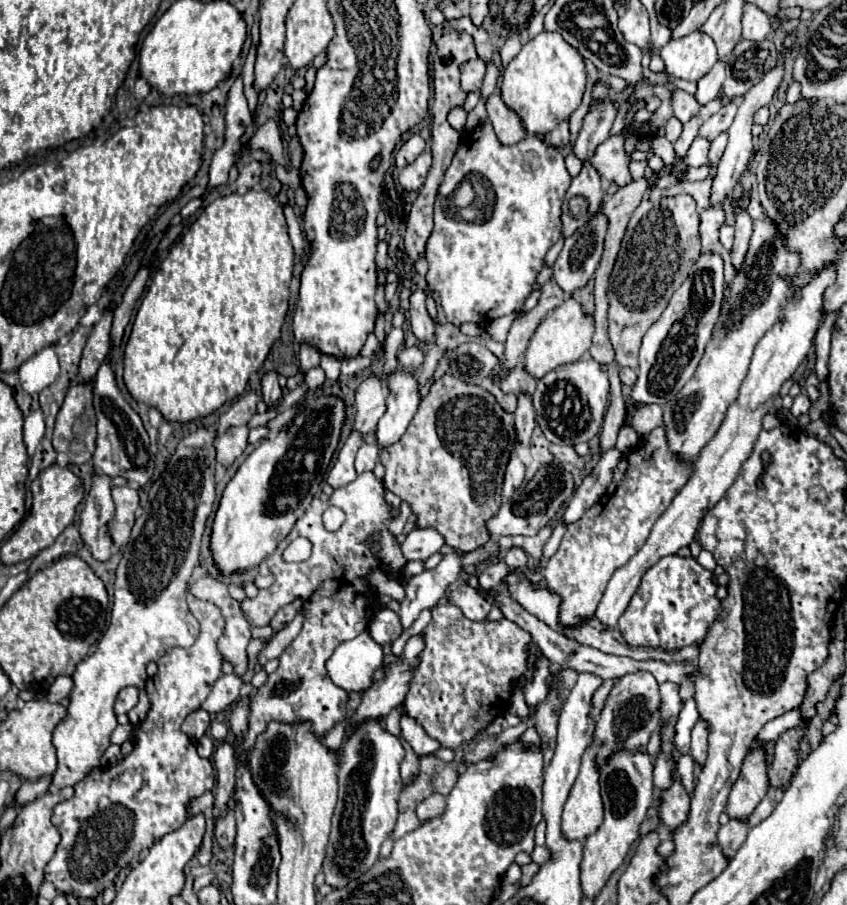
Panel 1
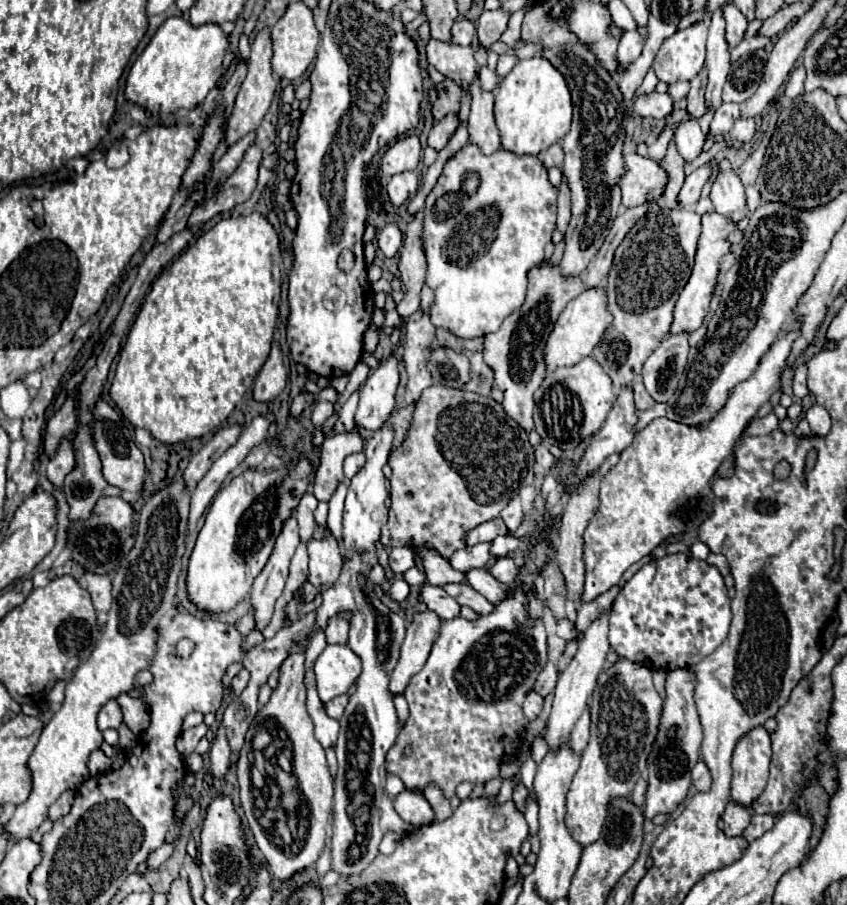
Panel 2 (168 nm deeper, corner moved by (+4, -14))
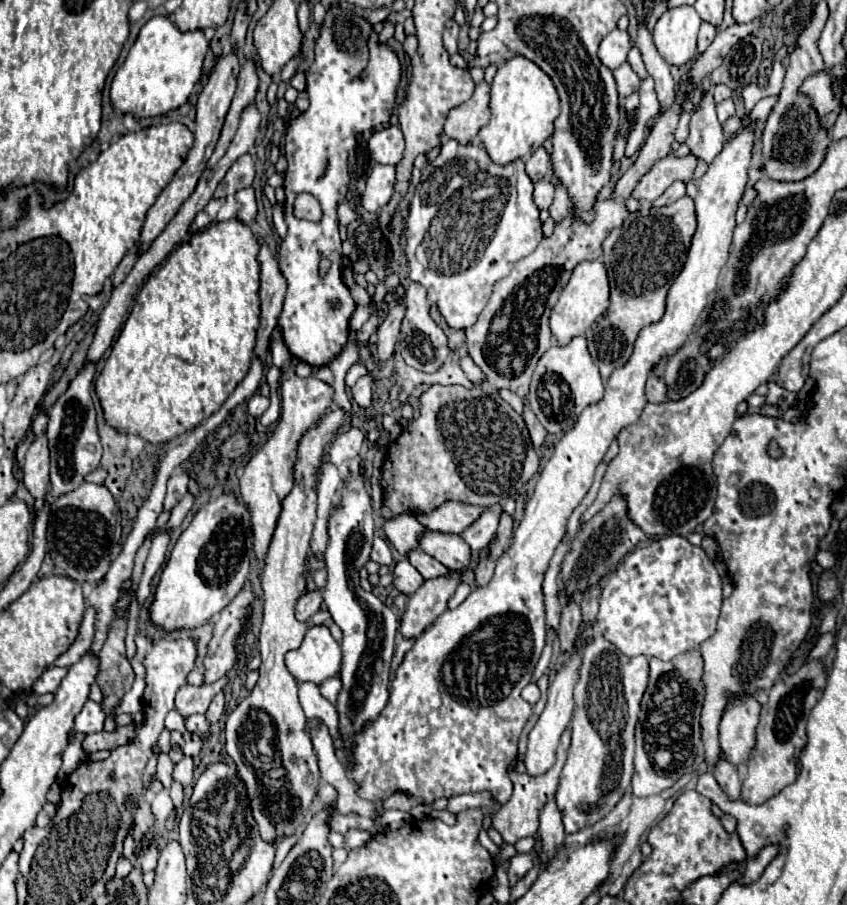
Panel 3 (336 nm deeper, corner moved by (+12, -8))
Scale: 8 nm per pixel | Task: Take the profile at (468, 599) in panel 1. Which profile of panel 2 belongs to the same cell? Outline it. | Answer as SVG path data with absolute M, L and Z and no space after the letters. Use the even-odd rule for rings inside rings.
M423 584L421 586L421 596L419 596L429 610L433 610L441 620L453 620L459 616L461 606L459 602L455 602L455 598L451 598L441 586L431 586L431 584Z

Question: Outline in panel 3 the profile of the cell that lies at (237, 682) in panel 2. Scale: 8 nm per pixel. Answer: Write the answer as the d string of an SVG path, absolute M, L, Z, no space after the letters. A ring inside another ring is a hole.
M223 676L211 685L191 686L191 684L183 684L175 696L175 710L183 718L189 718L191 714L205 714L213 696L223 690L226 684L227 676Z

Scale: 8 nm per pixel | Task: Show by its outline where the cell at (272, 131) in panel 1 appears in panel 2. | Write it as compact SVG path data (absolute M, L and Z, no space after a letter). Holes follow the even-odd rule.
M251 144L245 152L241 164L237 166L237 170L227 176L227 180L223 182L219 192L213 198L209 198L205 206L193 210L193 214L187 220L187 228L197 228L197 224L205 224L213 216L227 212L233 206L245 202L255 188L257 168L261 164L261 156L263 156L263 150L257 144Z

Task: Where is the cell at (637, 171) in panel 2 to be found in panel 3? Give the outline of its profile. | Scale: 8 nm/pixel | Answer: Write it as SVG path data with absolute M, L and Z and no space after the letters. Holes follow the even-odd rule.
M673 154L665 156L663 160L659 160L659 164L655 164L655 168L651 168L651 172L647 172L647 176L643 176L643 180L637 184L633 192L633 198L643 202L653 202L675 180L681 180L685 184L691 182L695 166L697 166L697 158L691 154L685 158L677 158Z

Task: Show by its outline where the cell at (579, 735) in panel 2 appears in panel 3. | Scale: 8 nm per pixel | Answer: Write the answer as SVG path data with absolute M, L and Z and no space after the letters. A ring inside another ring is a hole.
M569 730L563 732L561 736L561 744L557 748L557 762L555 766L543 774L543 776L527 776L527 774L517 774L511 770L511 780L513 780L513 794L509 800L509 804L503 805L498 811L493 813L492 826L500 833L503 840L508 844L515 844L519 838L525 836L535 836L537 828L539 828L539 812L543 810L543 806L553 800L557 784L559 784L559 774L563 770L563 764L567 760L567 748L571 742L571 734Z

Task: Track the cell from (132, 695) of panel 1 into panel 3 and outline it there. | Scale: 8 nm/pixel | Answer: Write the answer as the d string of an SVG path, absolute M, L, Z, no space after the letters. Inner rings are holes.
M87 700L83 710L75 716L75 732L81 734L91 734L91 732L101 732L103 730L103 722L105 722L105 712L101 708L101 704Z

